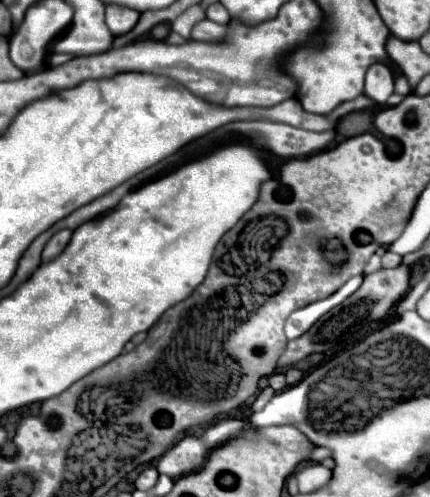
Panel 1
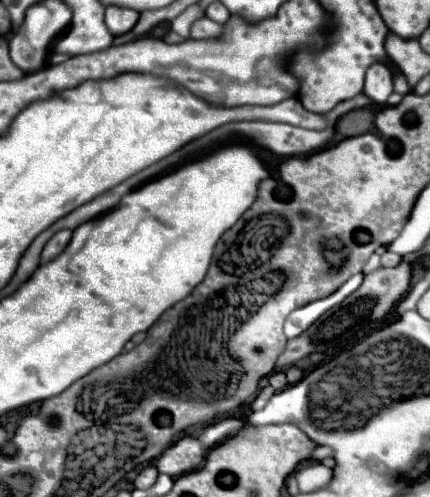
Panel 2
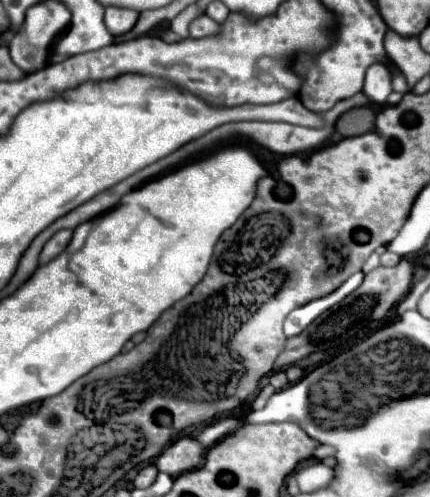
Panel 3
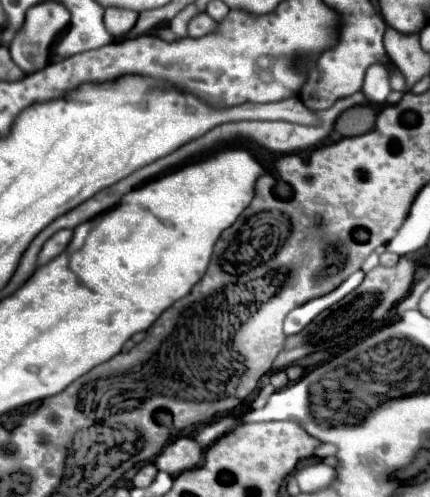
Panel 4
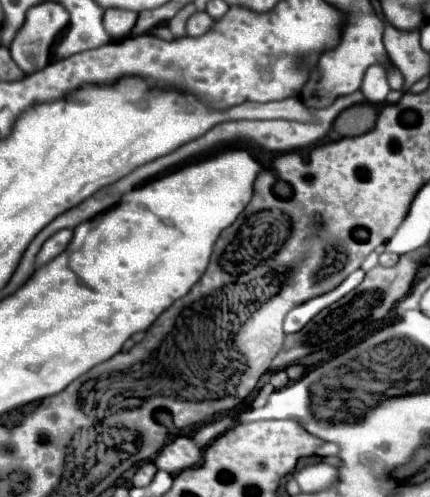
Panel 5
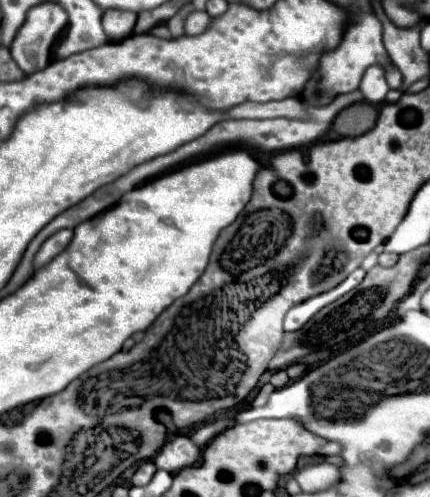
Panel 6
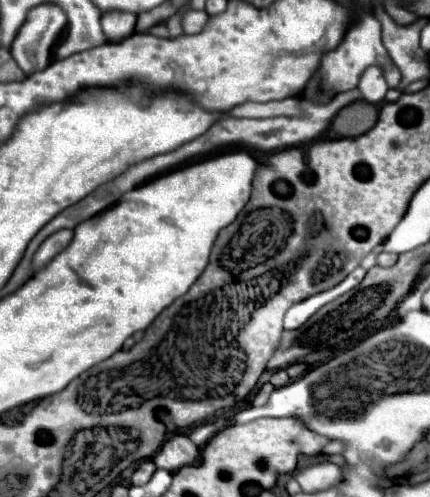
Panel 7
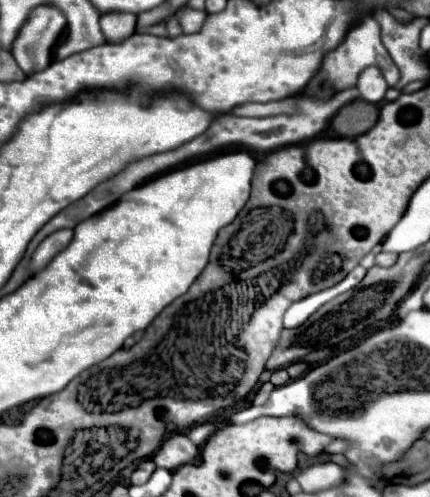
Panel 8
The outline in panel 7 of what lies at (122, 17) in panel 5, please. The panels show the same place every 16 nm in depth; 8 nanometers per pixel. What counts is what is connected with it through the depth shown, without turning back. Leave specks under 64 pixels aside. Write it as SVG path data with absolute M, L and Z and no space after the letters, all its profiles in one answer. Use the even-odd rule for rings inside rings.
M108 10L102 14L102 28L110 42L120 42L128 38L134 32L134 26L136 26L136 14L132 12Z

